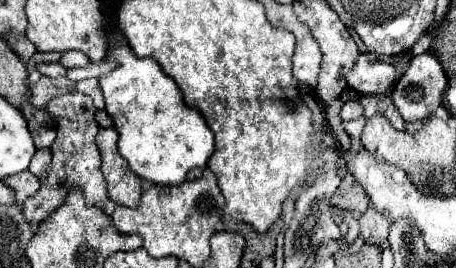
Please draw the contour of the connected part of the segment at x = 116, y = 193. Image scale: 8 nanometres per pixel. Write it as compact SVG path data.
M99 129L97 147L101 151L101 171L107 183L109 199L123 207L137 207L141 199L141 179L129 169L117 151L117 131Z

